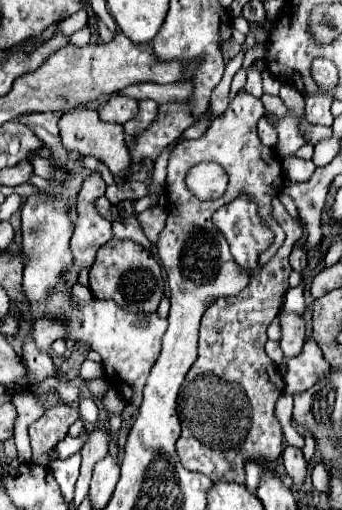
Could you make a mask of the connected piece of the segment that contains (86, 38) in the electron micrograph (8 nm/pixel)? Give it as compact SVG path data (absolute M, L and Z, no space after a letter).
M87 23L87 25L83 27L83 29L76 31L69 38L69 43L83 47L90 42L90 39L91 39L91 29L89 29L89 24Z

